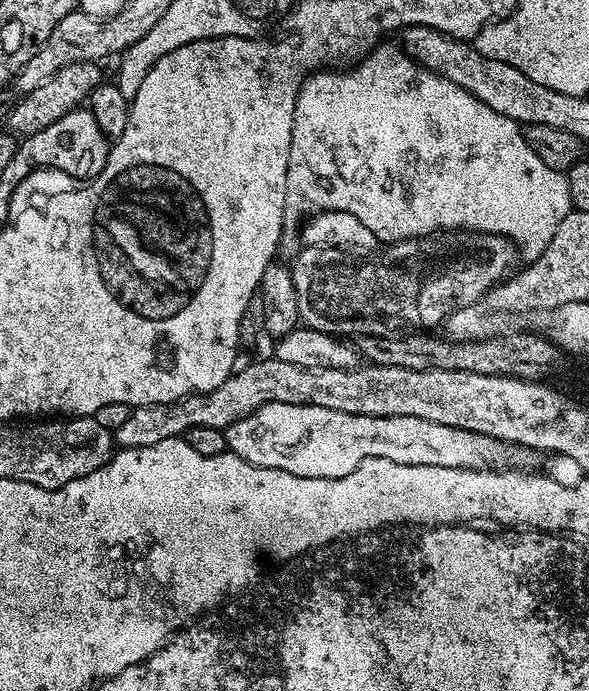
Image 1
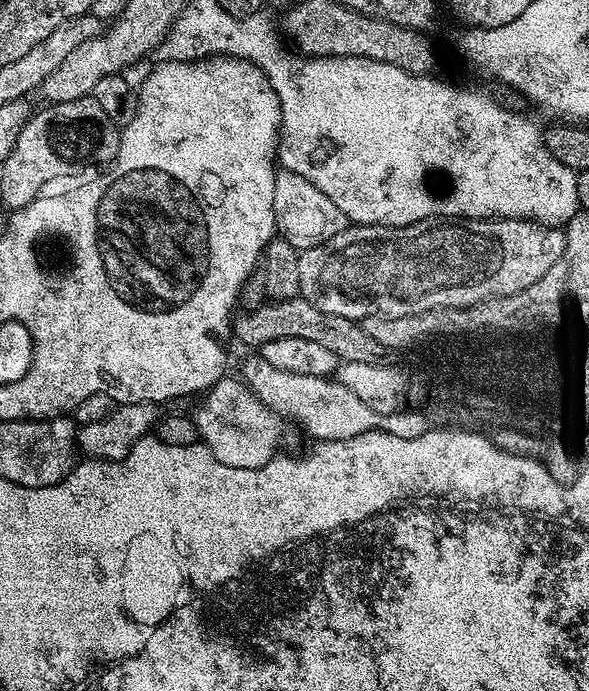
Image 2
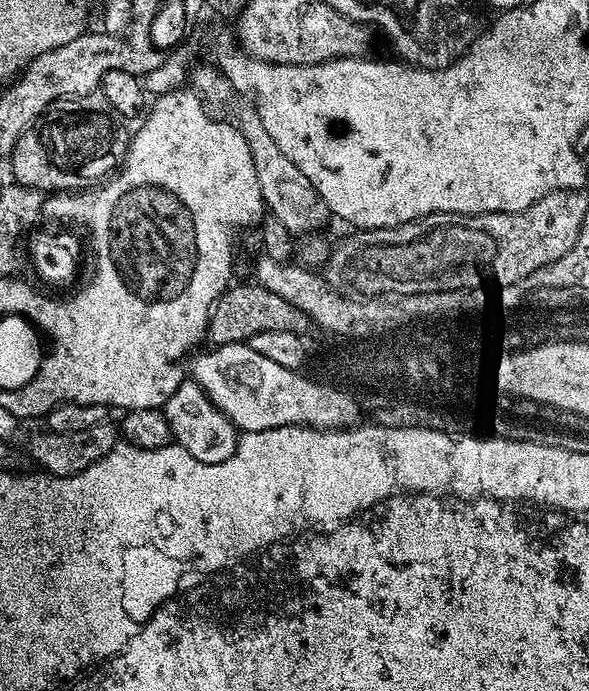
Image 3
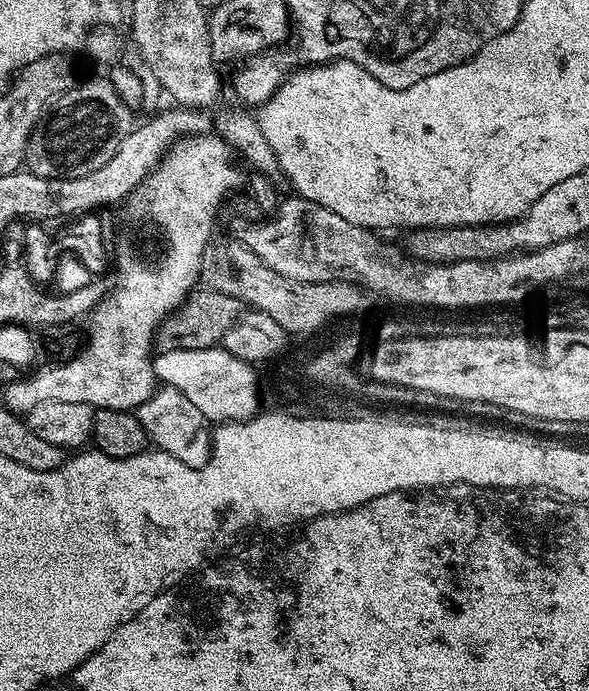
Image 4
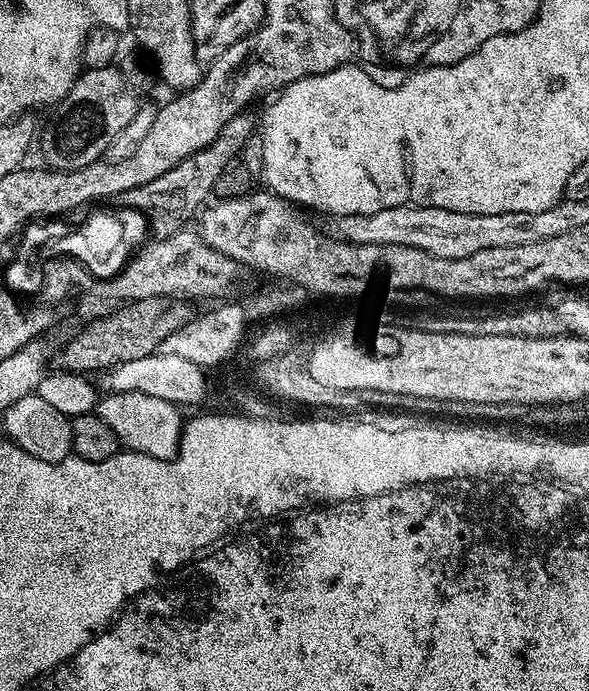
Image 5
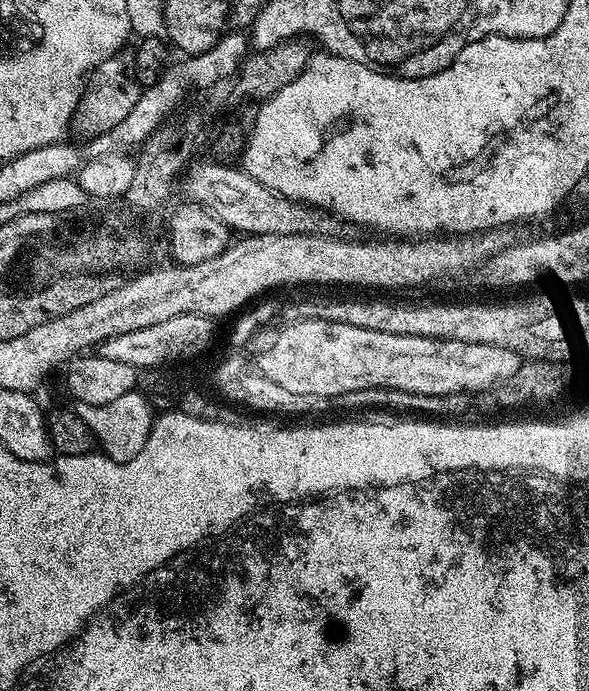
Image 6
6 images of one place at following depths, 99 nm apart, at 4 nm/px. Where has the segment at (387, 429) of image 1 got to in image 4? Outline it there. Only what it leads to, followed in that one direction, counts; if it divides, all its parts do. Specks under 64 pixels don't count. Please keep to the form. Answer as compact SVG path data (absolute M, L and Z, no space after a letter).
M167 386L157 387L152 397L139 404L134 413L138 422L142 422L142 430L146 430L149 441L159 451L186 467L201 468L211 456L214 436L210 431L210 422L179 390Z

